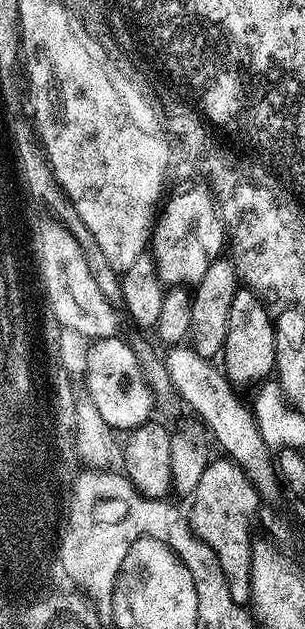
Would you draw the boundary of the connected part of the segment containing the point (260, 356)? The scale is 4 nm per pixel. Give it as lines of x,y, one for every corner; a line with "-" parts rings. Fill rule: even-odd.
237,288
230,303
230,319
226,319
226,339
222,350
222,370
228,381
235,387
241,385
259,386
273,376
276,368
276,327
273,314
268,314
269,306
261,301
250,289

